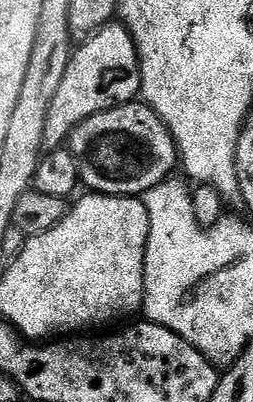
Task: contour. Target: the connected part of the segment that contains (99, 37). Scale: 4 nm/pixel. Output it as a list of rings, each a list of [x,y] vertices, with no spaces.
[[[121,22],[104,25],[95,36],[89,36],[71,51],[68,70],[56,89],[56,98],[52,98],[48,122],[44,122],[45,147],[50,150],[63,147],[80,122],[110,108],[131,103],[141,90],[140,58],[130,29]]]

